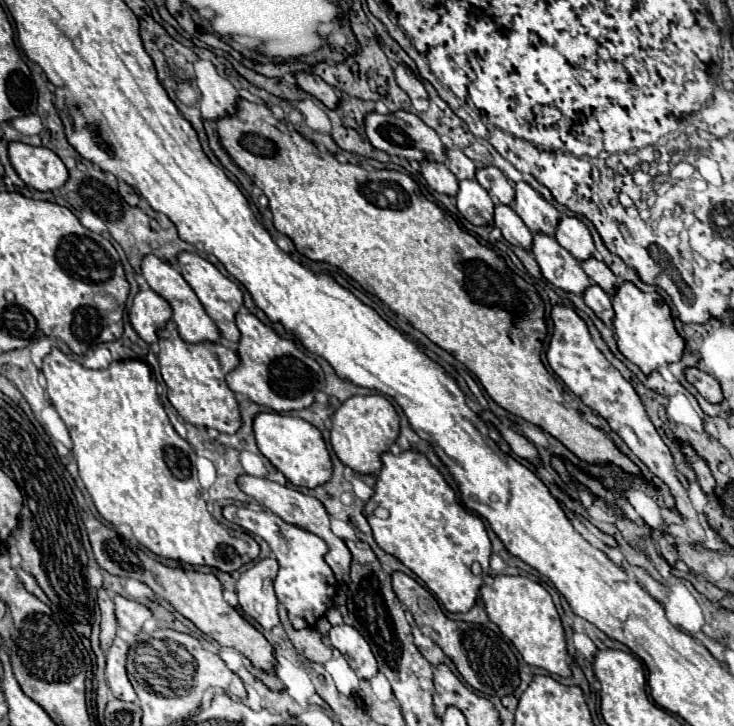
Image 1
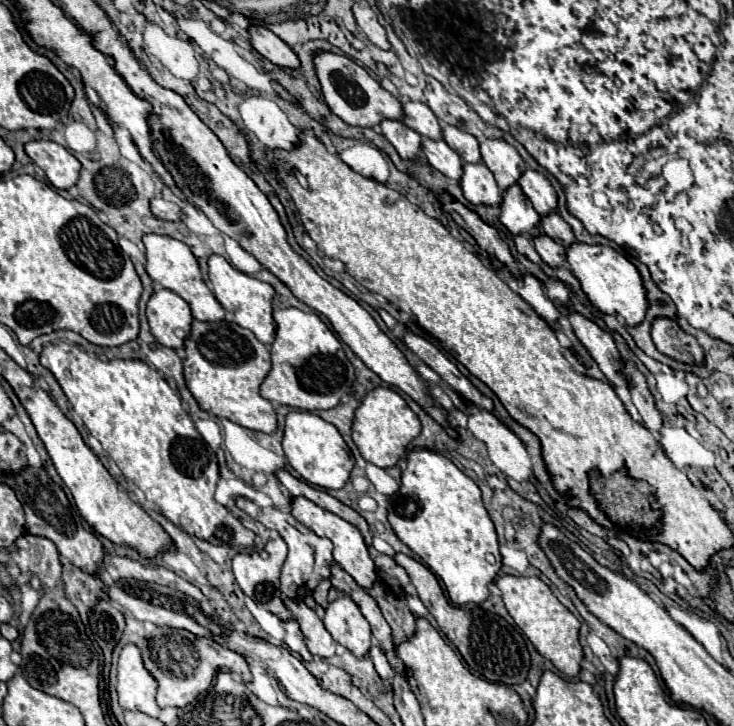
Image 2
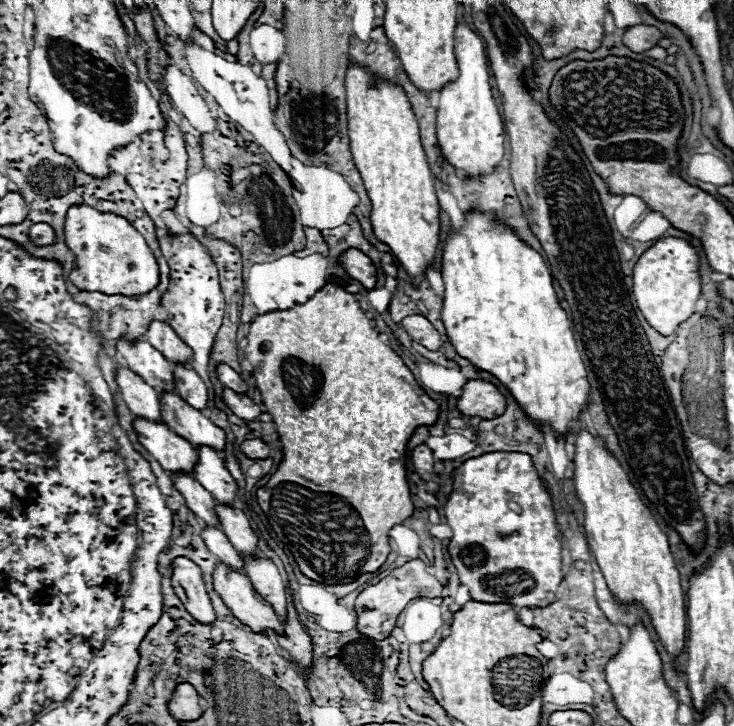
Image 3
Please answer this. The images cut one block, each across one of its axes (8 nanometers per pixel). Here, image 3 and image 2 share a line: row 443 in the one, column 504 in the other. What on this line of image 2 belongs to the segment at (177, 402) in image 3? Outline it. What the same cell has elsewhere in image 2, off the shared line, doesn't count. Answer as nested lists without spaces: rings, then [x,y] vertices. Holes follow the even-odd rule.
[[[512,184],[510,188],[502,190],[502,204],[498,206],[498,212],[500,222],[512,234],[528,234],[528,236],[540,234],[540,216],[538,212],[534,212],[530,200],[526,200],[518,184]]]

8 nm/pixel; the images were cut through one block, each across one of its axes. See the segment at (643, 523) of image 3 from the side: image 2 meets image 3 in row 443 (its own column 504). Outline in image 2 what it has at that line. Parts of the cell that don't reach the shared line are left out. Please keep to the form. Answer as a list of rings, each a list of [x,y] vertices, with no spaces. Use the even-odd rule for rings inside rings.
[[[502,576],[496,586],[502,590],[502,600],[506,604],[508,614],[520,626],[520,630],[528,636],[528,640],[536,646],[536,650],[550,660],[562,674],[578,676],[580,662],[584,658],[578,632],[578,618],[552,594],[552,590],[540,578],[524,578],[524,576]]]

